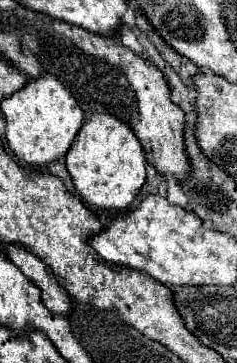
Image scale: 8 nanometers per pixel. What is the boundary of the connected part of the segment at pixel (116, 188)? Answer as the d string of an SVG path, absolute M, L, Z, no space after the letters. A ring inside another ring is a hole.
M92 114L84 120L74 146L66 154L66 168L80 198L102 210L128 210L146 182L146 158L142 144L126 122L112 114Z

